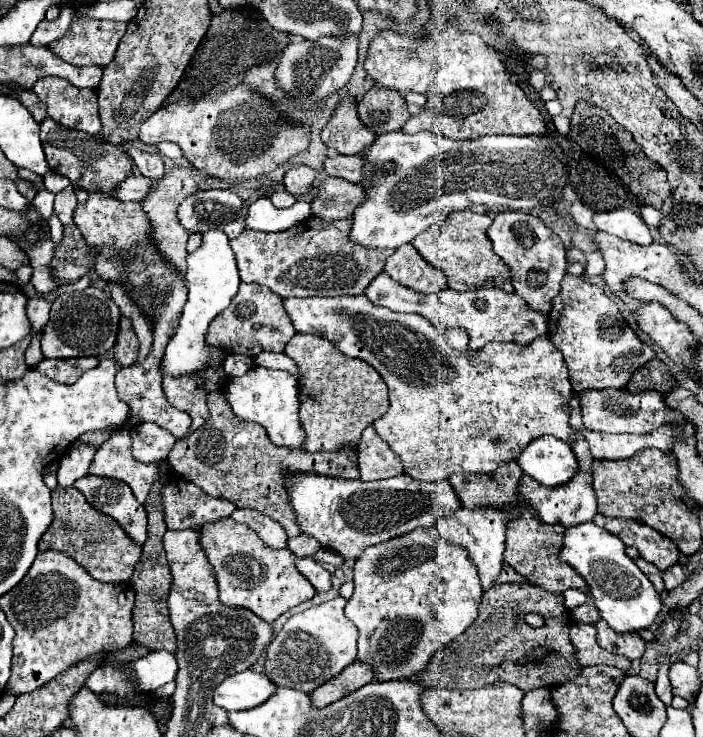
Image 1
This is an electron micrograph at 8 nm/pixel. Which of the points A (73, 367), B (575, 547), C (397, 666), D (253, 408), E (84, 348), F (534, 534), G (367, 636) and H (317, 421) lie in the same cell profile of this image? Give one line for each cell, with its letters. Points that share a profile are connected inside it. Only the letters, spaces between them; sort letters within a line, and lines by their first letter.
A
B
C G
D
E
F
H

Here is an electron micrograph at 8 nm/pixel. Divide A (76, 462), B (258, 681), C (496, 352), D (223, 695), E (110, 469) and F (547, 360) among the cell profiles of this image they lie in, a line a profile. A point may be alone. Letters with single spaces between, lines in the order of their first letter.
A
B D
C F
E

